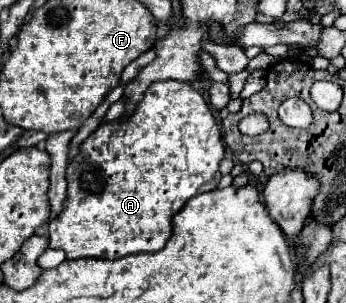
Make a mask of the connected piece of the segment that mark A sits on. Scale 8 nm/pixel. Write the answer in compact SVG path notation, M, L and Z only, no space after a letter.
M159 81L159 83L151 83L149 89L145 91L141 103L137 105L137 109L125 117L125 119L115 119L115 121L103 121L81 145L79 145L79 155L73 157L73 161L67 167L67 199L63 203L63 211L51 219L47 223L47 231L49 231L49 247L51 249L61 249L65 251L67 259L81 259L81 257L99 257L99 259L119 259L119 257L127 257L133 253L147 253L147 251L157 251L163 249L167 239L171 237L171 217L197 193L203 191L211 191L217 189L221 173L219 173L219 163L225 157L225 147L221 141L221 133L219 127L205 103L205 99L189 85L183 81Z

